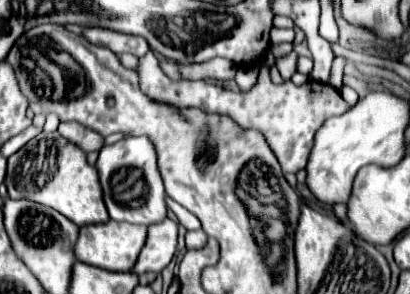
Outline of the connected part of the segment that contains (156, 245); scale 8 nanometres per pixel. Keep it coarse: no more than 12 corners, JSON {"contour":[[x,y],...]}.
{"contour":[[172,219],[148,227],[146,245],[130,269],[162,271],[176,253]]}

